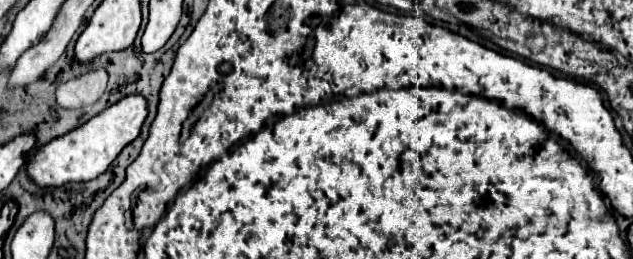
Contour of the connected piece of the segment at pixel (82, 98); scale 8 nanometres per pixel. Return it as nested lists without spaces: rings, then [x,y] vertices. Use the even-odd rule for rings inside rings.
[[[103,67],[91,69],[85,75],[69,79],[67,83],[59,85],[55,91],[57,103],[65,109],[87,107],[103,95],[105,85],[107,85],[107,71]]]

